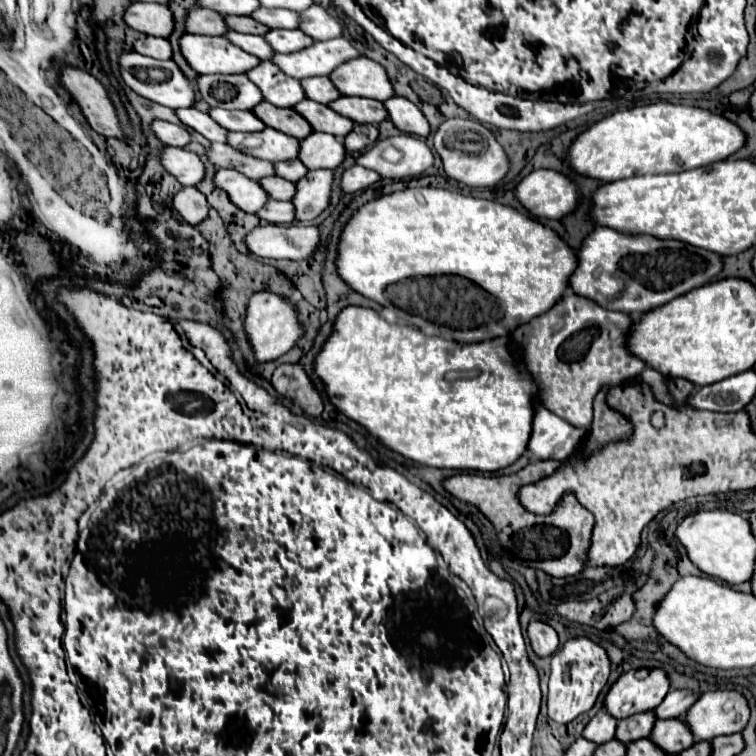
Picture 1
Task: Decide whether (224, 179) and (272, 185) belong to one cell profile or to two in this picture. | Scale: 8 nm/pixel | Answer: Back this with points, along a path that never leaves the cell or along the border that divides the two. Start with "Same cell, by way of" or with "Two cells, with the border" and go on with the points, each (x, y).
Two cells, with the border (258, 181), (258, 184), (260, 184), (261, 189), (264, 190), (265, 195), (267, 195), (269, 199)

